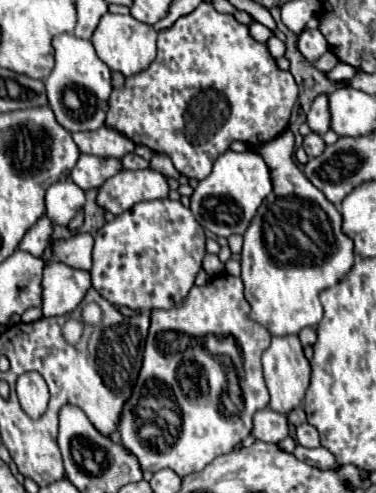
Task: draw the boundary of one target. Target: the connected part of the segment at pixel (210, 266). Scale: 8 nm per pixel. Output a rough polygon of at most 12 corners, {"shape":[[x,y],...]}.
{"shape":[[205,254],[203,270],[207,274],[221,274],[223,264],[215,254]]}

